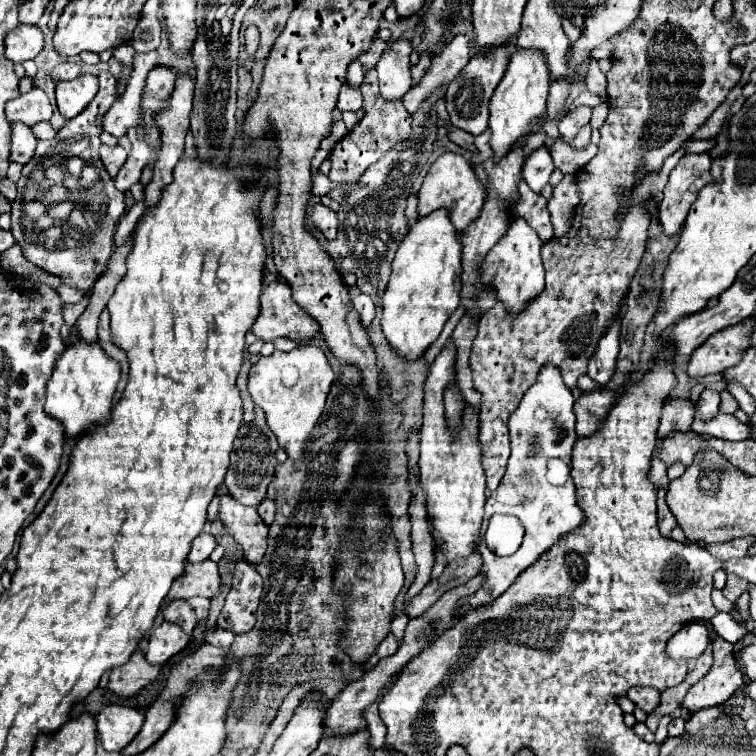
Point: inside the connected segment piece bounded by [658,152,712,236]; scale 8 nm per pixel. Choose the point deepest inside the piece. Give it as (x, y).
(693, 171)

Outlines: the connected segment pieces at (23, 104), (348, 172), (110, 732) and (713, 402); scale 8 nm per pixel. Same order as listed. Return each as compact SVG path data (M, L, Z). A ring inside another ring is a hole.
M38 86L6 104L6 118L10 122L22 122L26 126L34 126L42 120L48 122L50 116L52 116L52 104L46 92Z
M375 68L366 72L360 90L364 96L364 118L334 146L330 154L332 170L328 176L334 182L352 182L352 178L358 178L364 170L370 168L370 164L378 162L390 148L394 148L394 144L406 140L412 134L412 116L406 112L402 102L388 102L378 92Z
M110 704L96 716L96 720L102 746L108 752L120 752L138 734L144 722L144 714L130 706Z
M704 388L704 392L700 394L698 402L694 404L694 412L696 412L704 422L708 422L708 420L712 420L712 418L716 416L718 404L720 404L720 394L718 394L716 390L712 390L712 388Z

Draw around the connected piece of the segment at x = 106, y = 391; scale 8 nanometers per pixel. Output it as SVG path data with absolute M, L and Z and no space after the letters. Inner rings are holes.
M76 340L74 344L68 344L54 362L52 378L46 384L44 410L46 414L62 422L66 436L84 434L90 424L108 422L118 380L120 364L110 358L98 342L86 344L86 340Z

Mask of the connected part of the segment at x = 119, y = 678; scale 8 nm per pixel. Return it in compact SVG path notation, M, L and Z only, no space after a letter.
M136 650L126 664L110 670L108 690L116 692L120 696L134 696L140 688L144 688L146 684L156 680L158 674L160 674L160 666L150 664L144 658L142 650Z

